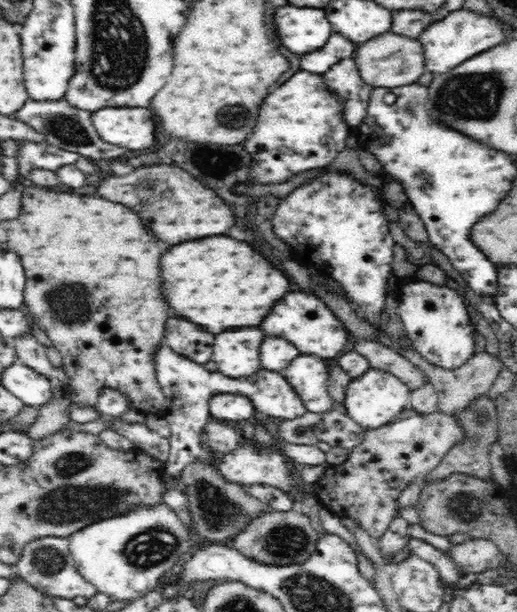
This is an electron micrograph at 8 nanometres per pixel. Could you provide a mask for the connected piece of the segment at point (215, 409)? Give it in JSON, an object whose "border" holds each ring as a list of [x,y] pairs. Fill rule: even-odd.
{"border":[[[238,394],[213,395],[209,401],[209,417],[215,420],[237,421],[246,420],[254,411],[248,398]]]}

